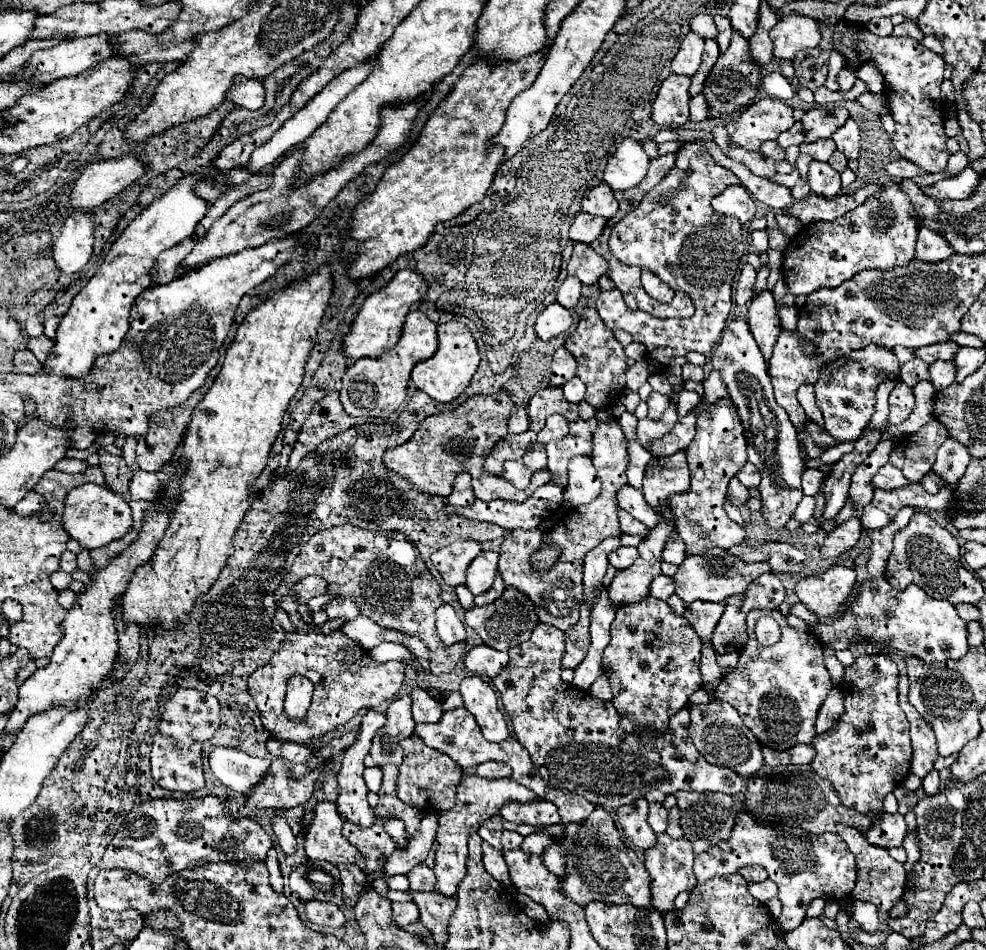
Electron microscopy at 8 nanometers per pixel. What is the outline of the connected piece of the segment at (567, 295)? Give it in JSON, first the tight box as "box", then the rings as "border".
{"box":[557,276,581,308],"border":[[[567,276],[561,288],[557,290],[557,302],[565,308],[573,308],[579,302],[579,296],[581,296],[581,282],[573,276]]]}

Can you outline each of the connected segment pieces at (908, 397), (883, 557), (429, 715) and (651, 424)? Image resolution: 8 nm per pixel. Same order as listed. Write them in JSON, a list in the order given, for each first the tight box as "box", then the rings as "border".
[{"box":[889,382,915,424],"border":[[[899,382],[889,396],[889,422],[901,424],[911,414],[913,406],[915,406],[913,389],[905,382]]]},{"box":[865,508,915,580],"border":[[[901,508],[901,512],[885,526],[879,530],[865,530],[867,536],[871,538],[871,554],[869,554],[869,562],[867,562],[867,572],[873,580],[883,578],[885,576],[885,568],[887,568],[887,560],[891,556],[891,544],[893,544],[893,534],[901,528],[905,528],[905,524],[909,524],[911,516],[915,514],[915,508]]]},{"box":[411,686,443,722],"border":[[[421,686],[411,688],[411,700],[413,700],[413,718],[415,722],[437,722],[443,714],[441,704],[427,694]]]},{"box":[637,402,677,448],"border":[[[673,402],[669,412],[665,412],[661,416],[661,420],[654,421],[648,417],[639,420],[637,424],[637,438],[639,438],[643,448],[649,448],[655,440],[659,440],[667,432],[671,432],[671,428],[675,424],[677,424],[677,410],[675,410],[675,402]]]}]

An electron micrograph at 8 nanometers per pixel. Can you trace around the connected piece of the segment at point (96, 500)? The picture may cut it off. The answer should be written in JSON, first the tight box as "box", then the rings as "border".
{"box":[63,484,133,550],"border":[[[83,484],[73,488],[65,498],[63,528],[69,532],[71,538],[75,538],[87,550],[107,546],[109,542],[125,536],[131,526],[133,526],[133,518],[129,504],[121,494],[113,492],[109,486]]]}

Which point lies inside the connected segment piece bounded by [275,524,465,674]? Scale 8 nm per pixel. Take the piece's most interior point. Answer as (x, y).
(383, 571)

